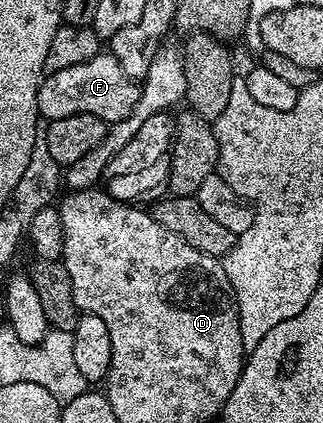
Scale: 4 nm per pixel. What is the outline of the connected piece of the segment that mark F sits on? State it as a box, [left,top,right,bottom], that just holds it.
[37,52,141,124]

